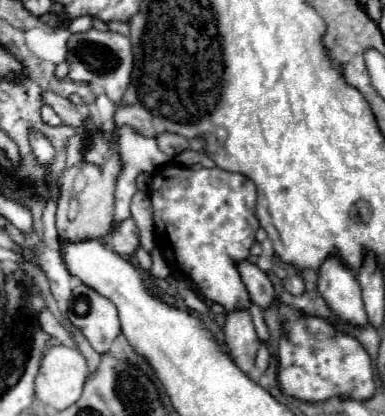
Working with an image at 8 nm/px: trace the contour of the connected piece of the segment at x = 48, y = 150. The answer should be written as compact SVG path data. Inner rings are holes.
M31 130L29 140L31 140L31 148L33 148L37 160L47 166L53 160L53 154L55 154L53 152L53 146L49 144L49 140L41 132L35 132L35 130Z

